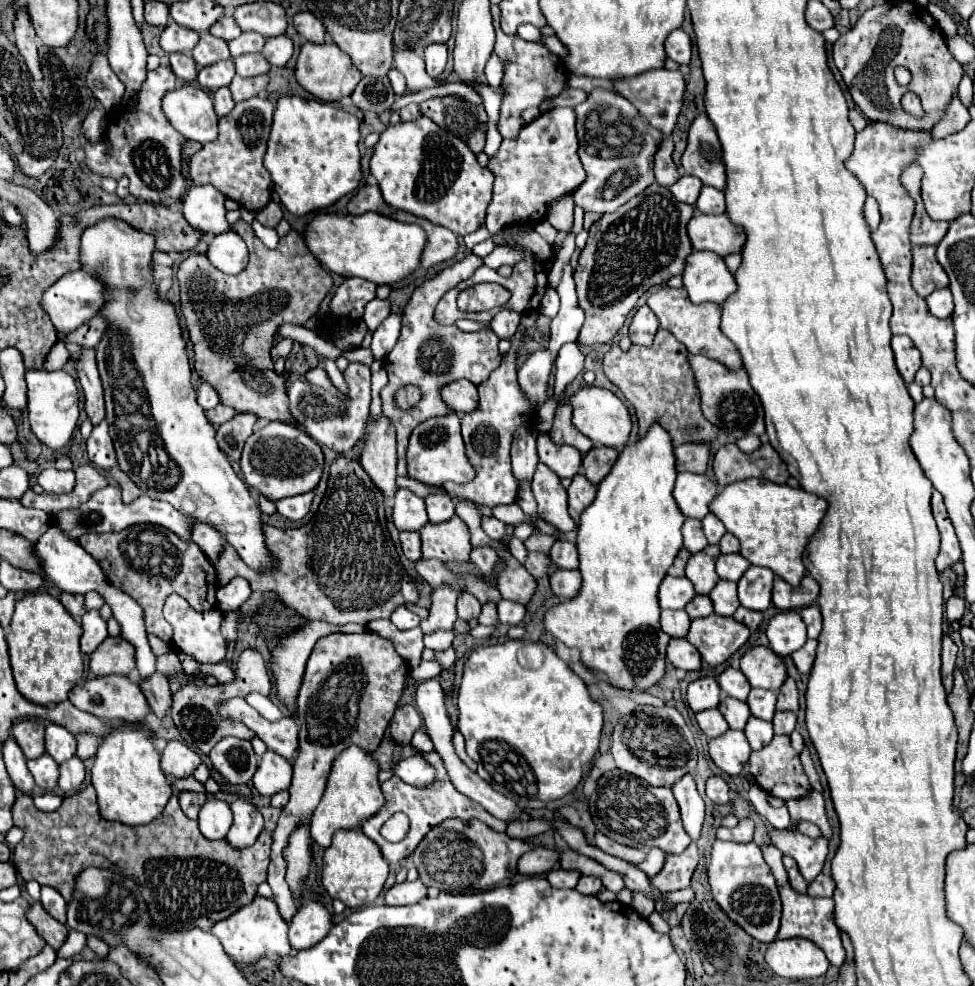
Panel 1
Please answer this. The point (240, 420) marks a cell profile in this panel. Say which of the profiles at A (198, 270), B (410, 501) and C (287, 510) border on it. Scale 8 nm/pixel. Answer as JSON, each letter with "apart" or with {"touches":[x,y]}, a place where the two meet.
{"A":{"touches":[248,412]},"B":"apart","C":"apart"}

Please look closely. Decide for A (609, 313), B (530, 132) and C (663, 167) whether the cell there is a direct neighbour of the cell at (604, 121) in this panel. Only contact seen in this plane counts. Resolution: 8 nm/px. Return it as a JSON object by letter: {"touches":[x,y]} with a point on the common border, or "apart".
{"A":{"touches":[626,201]},"B":{"touches":[577,151]},"C":{"touches":[653,160]}}

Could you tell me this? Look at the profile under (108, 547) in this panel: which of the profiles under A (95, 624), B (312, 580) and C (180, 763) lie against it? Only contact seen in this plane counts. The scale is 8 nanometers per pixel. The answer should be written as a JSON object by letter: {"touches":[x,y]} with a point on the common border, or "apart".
{"A":"apart","B":{"touches":[216,574]},"C":"apart"}

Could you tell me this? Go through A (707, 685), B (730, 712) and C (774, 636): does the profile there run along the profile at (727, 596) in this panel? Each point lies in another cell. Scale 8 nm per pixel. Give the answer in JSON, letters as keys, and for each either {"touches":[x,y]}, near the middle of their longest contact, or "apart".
{"A":"apart","B":"apart","C":"apart"}

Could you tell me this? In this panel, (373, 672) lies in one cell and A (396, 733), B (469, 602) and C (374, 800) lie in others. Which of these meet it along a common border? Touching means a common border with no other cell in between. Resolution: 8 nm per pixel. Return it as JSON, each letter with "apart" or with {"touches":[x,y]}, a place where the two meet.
{"A":{"touches":[391,718]},"B":"apart","C":{"touches":[330,771]}}

